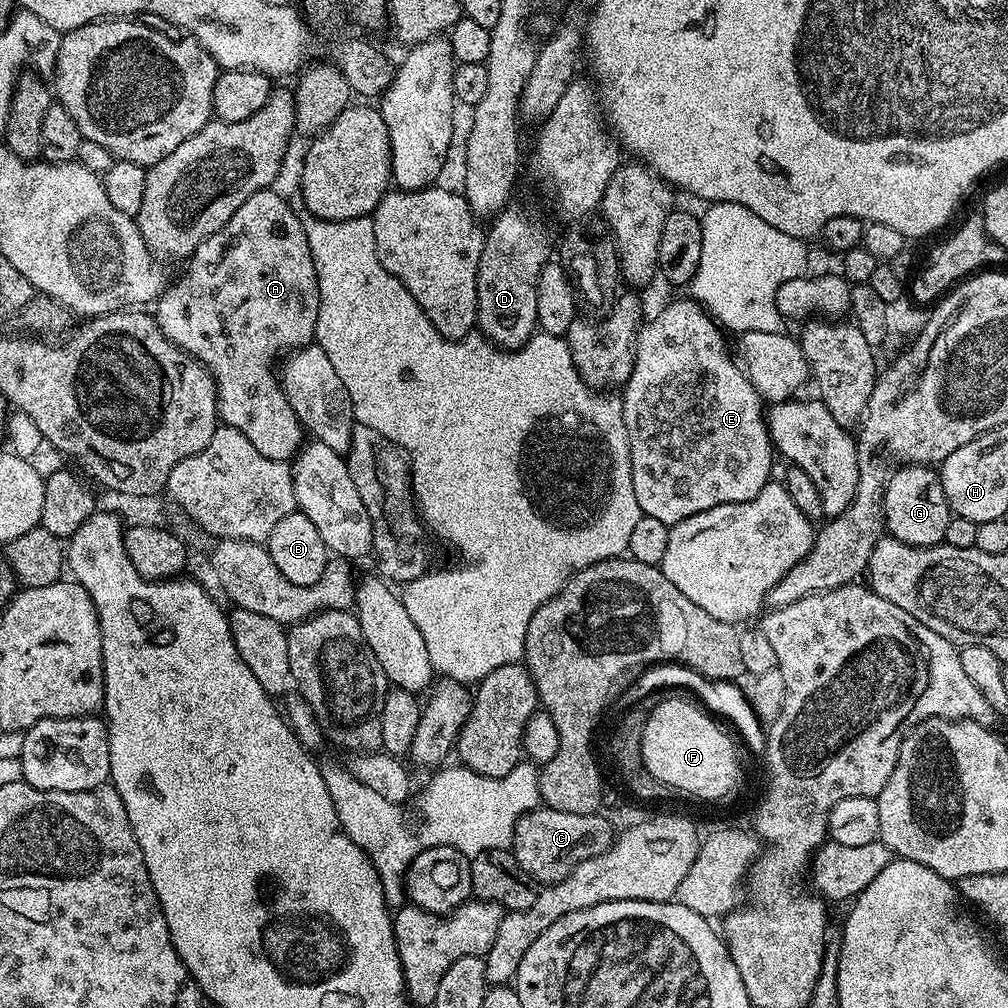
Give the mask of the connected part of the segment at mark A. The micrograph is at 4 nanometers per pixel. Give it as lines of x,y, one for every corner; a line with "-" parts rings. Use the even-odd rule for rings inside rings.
265,190
254,194
250,198
246,198
246,202
242,202
242,206
238,206
238,210
234,210
234,218
230,218
230,222
226,222
226,226
222,226
222,230
210,234
210,238
206,238
193,250
186,267
188,269
185,270
184,276
178,277
173,284
171,281
165,287
159,300
155,301
154,315
157,326
162,330
162,334
166,334
166,338
170,338
170,342
174,342
174,346
178,346
188,356
193,356
199,364
203,364
208,369
216,383
216,406
219,419
227,427
237,428
244,434
254,446
254,450
258,450
258,454
271,460
291,461
305,443
306,433
286,398
281,377
278,375
278,365
281,363
280,356
287,357
293,352
299,352
301,348
306,348
315,341
318,306
320,305
318,278
314,270
314,258
310,254
310,242
306,242
303,219
299,215
296,217
295,210
276,193
276,190

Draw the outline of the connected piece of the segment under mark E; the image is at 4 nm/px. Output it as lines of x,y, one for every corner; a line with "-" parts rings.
691,298
676,300
673,304
666,305
653,320
645,319
636,334
633,370
622,387
622,414
626,422
626,434
630,446
630,474
634,478
634,494
638,498
641,513
650,518
658,518
658,522
669,526
719,504
746,502
757,496
770,483
771,476
768,475
772,472
774,449
772,439
768,436
766,404
761,400
758,390
754,390
754,386
744,375
743,367
734,359
729,347
727,350
724,346
723,335
725,336
725,333
720,325

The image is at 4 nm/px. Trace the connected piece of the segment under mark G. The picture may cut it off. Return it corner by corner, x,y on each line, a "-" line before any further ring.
905,464
893,471
888,485
884,487
883,510
887,535
915,548
944,543
946,522
953,517
946,494
942,494
939,471
926,464

